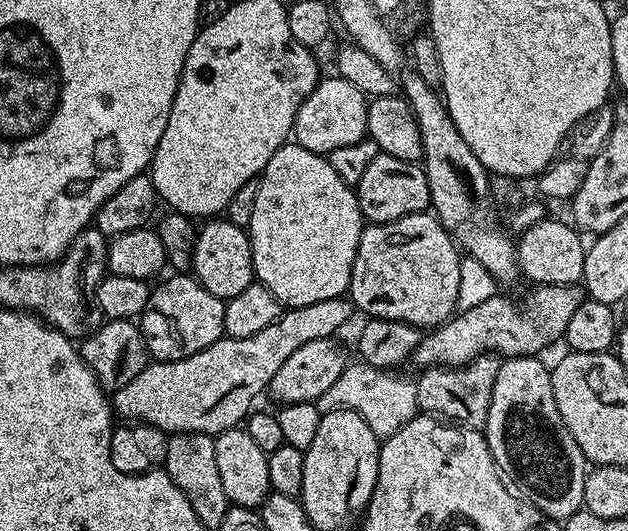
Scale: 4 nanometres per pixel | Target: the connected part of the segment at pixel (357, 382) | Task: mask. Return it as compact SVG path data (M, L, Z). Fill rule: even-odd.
M363 362L349 363L338 374L338 379L334 381L334 386L326 390L314 403L316 409L321 412L333 412L335 408L345 408L362 418L370 430L374 430L377 440L383 442L389 440L406 422L410 422L420 412L418 406L418 390L416 380L407 380L404 376L396 376L395 371L386 368L375 368Z

